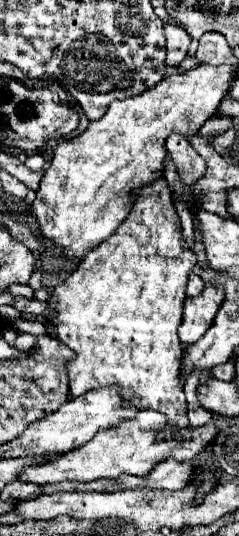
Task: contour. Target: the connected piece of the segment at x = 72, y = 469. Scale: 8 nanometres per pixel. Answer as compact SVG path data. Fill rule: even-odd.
M140 410L134 418L122 420L120 424L96 432L96 436L82 444L80 448L74 448L66 454L54 456L52 460L44 464L28 466L18 474L20 482L32 482L32 484L56 484L64 480L72 482L90 482L98 478L118 478L120 474L132 474L132 476L148 476L148 472L166 460L168 456L176 460L192 460L196 458L214 438L218 430L214 422L200 426L200 428L168 428L166 416L156 410Z

